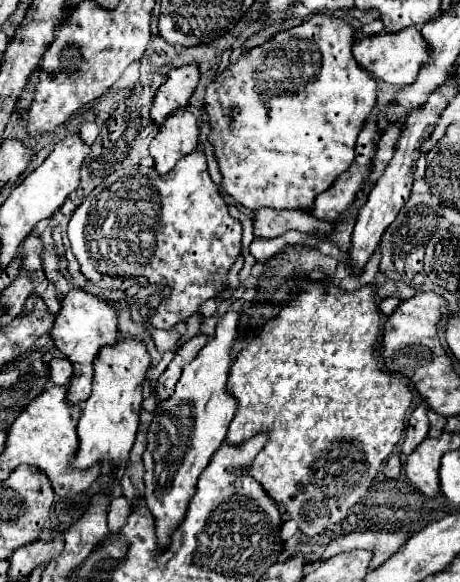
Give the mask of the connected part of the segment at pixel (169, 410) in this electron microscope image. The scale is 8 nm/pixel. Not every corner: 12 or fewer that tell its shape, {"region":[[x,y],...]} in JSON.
{"region":[[238,313],[156,407],[144,501],[158,549],[184,521],[236,413]]}

